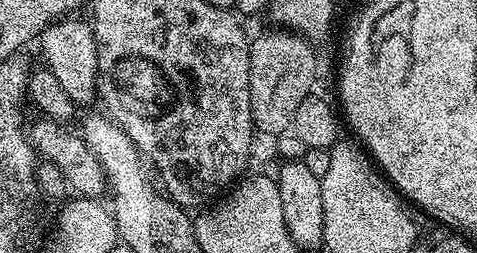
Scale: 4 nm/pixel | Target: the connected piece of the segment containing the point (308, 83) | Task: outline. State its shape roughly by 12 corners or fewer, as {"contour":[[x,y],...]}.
{"contour":[[302,35],[250,40],[256,132],[292,130],[312,94],[315,51]]}

